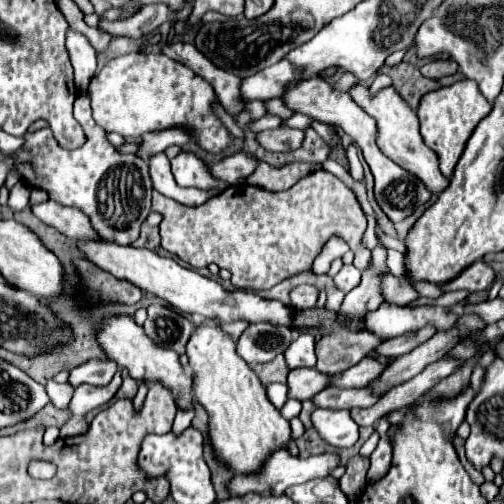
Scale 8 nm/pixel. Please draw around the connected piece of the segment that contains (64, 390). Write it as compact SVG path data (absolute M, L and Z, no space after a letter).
M50 380L46 384L46 391L51 399L50 402L54 404L54 408L66 410L68 402L72 400L74 386L70 386L70 384L58 384L58 382Z

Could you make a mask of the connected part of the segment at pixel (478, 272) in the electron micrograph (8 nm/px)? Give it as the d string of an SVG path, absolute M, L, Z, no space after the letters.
M478 260L472 266L468 266L460 276L456 276L454 280L446 282L446 286L442 286L442 290L468 290L468 292L478 292L478 290L486 290L490 288L490 284L496 280L496 272L484 262Z

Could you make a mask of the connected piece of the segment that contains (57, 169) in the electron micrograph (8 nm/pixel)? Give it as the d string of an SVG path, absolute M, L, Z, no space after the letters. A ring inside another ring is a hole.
M80 94L74 102L74 118L84 128L86 144L76 150L62 148L56 138L52 136L50 128L38 130L34 134L26 134L26 144L14 154L16 158L16 172L24 182L28 182L34 188L42 188L48 192L48 196L64 206L74 206L82 210L90 222L96 234L104 240L112 240L118 244L132 244L138 234L140 226L146 220L150 212L150 174L148 174L148 162L134 156L134 154L118 154L114 146L106 140L106 132L94 122L90 98L88 94ZM108 172L114 172L114 176L124 176L122 186L118 188L118 196L110 196L102 202L98 196L100 182L108 176Z

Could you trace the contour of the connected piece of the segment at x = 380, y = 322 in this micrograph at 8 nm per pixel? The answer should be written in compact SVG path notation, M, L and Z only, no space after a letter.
M384 302L378 312L370 312L366 320L362 322L364 330L374 332L382 340L402 336L410 330L418 330L426 324L434 324L438 330L452 328L456 324L458 316L452 312L446 312L438 306L424 306L424 308L404 308L396 304Z

